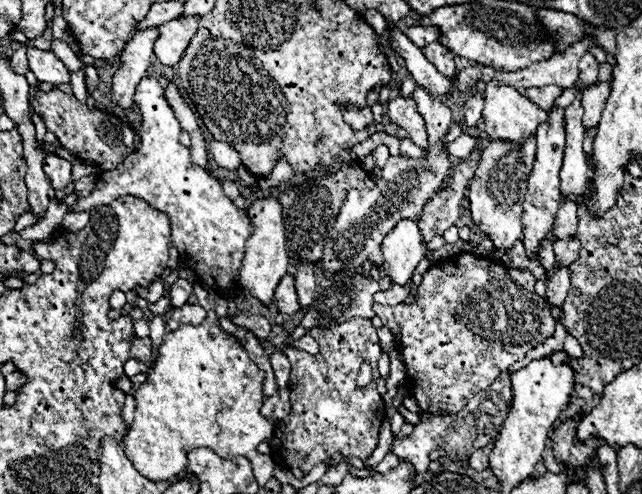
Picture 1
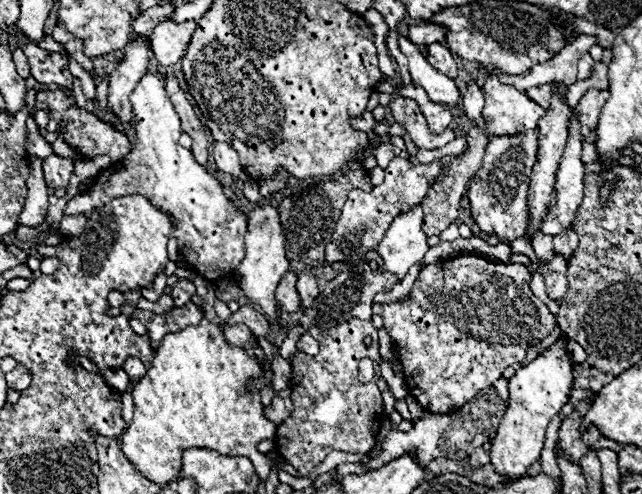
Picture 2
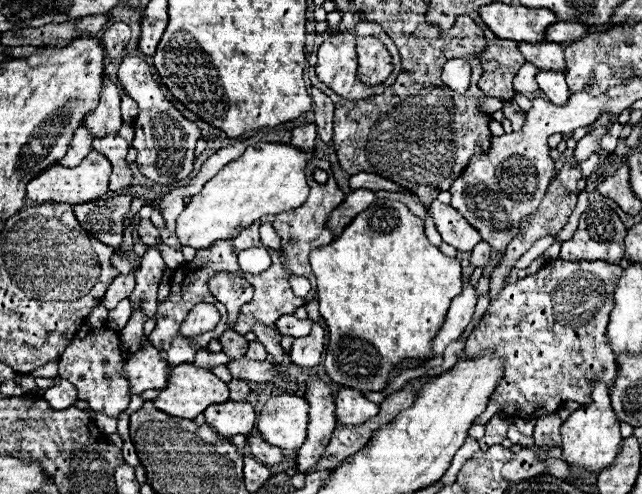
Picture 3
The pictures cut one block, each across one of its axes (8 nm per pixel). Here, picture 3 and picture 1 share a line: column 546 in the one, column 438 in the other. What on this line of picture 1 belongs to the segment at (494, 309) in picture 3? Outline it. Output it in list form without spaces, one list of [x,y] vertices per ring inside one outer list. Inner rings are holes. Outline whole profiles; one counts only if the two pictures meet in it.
[[[460,254],[452,260],[438,262],[424,272],[412,304],[374,304],[374,312],[382,318],[384,326],[390,328],[394,336],[400,336],[398,350],[406,366],[404,384],[422,412],[436,416],[456,414],[480,390],[490,388],[502,370],[522,360],[532,348],[554,334],[556,320],[550,314],[548,302],[534,294],[534,282],[536,278],[530,270],[516,270],[510,266],[494,264],[488,258]]]

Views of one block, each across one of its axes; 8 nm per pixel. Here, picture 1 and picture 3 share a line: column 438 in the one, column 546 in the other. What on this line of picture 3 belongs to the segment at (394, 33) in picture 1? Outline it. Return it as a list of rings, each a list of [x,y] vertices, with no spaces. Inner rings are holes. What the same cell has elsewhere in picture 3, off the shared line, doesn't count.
[[[540,72],[536,76],[538,84],[540,84],[540,90],[546,94],[546,98],[556,104],[556,106],[564,106],[570,98],[570,90],[566,86],[566,80],[564,80],[564,74],[560,72]]]

